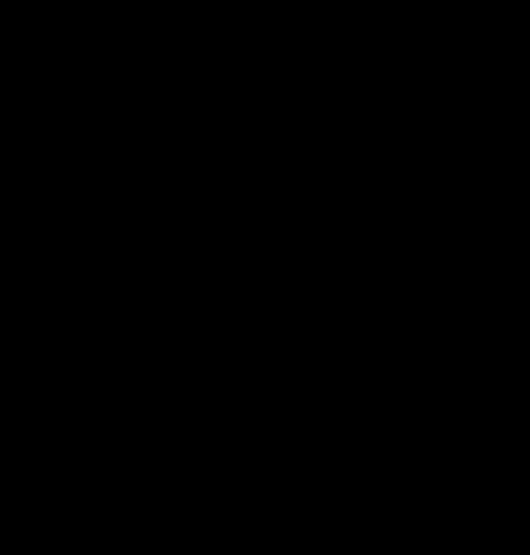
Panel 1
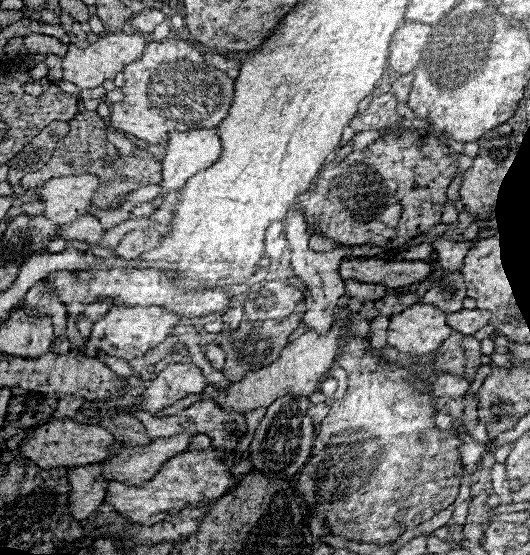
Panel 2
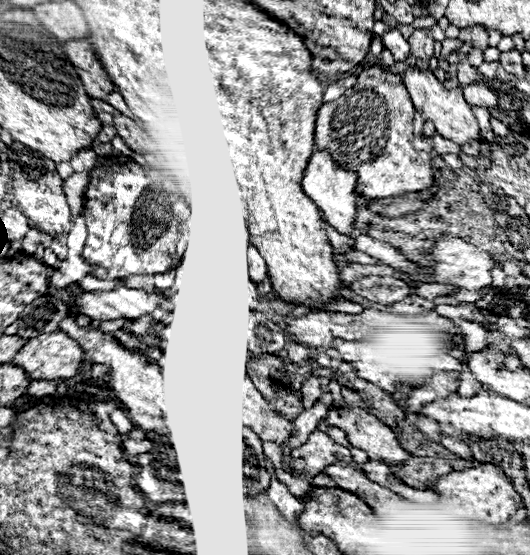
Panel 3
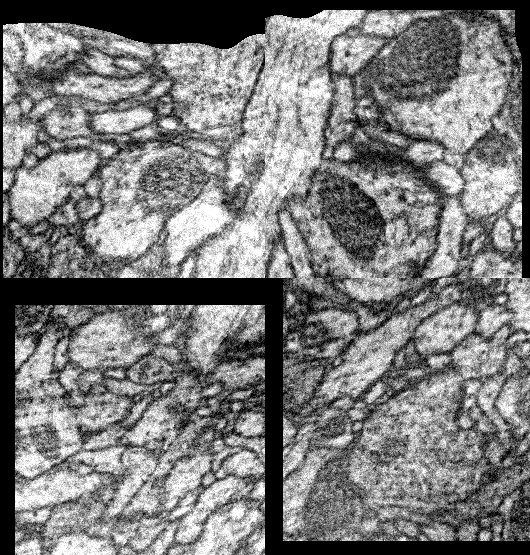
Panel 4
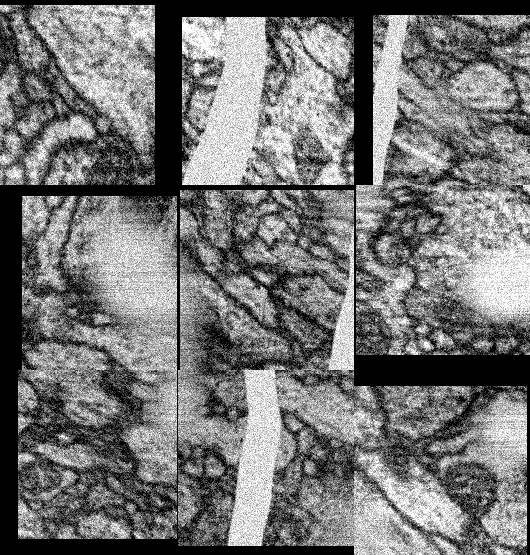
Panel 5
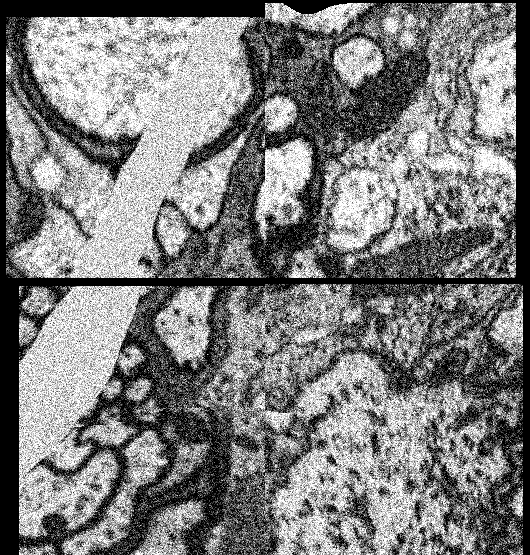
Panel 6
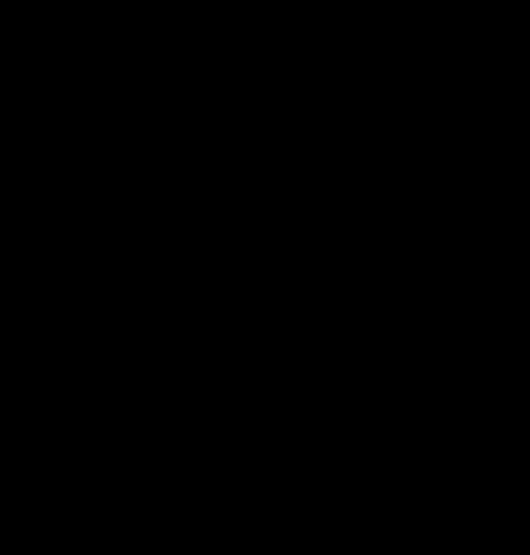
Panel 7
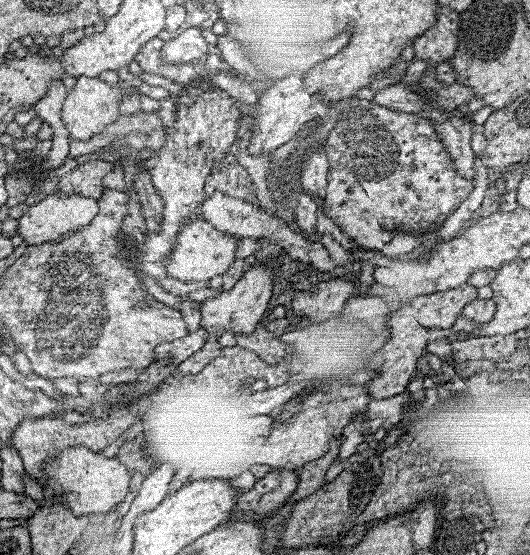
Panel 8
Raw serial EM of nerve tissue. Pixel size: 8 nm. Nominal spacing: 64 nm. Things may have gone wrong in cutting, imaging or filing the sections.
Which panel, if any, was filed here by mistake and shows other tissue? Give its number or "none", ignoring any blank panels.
6

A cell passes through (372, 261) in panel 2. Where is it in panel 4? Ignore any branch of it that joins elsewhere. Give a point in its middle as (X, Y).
(373, 288)

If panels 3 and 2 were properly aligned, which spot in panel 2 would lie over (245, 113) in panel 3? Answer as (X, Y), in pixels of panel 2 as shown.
(303, 89)

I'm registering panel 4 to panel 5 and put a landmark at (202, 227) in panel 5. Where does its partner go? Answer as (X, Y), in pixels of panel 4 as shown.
(318, 412)

